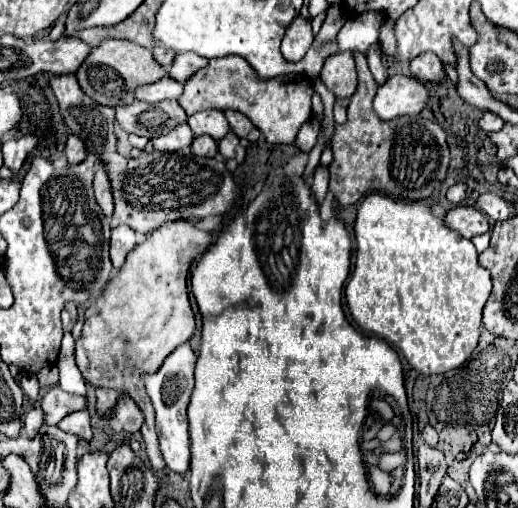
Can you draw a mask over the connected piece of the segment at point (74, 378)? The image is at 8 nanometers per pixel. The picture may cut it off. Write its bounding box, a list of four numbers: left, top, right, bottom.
[57,332,87,396]

